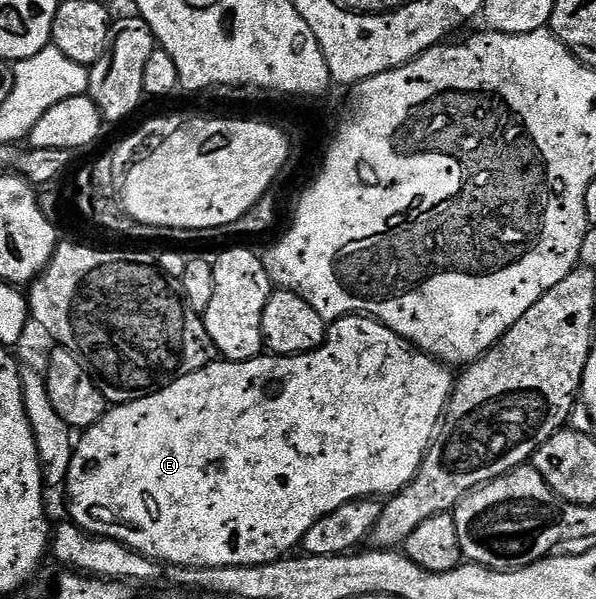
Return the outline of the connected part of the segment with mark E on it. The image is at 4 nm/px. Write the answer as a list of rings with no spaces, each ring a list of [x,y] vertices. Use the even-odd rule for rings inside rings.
[[[348,314],[345,318],[335,319],[327,327],[327,338],[322,346],[319,346],[316,350],[311,350],[307,354],[260,356],[250,358],[244,362],[229,362],[226,360],[210,362],[205,368],[201,368],[184,378],[177,379],[173,384],[169,384],[164,390],[159,390],[155,394],[138,398],[132,402],[112,405],[107,413],[103,415],[102,420],[82,431],[81,437],[74,443],[74,454],[65,483],[67,502],[71,505],[70,521],[79,526],[83,530],[83,533],[88,536],[112,538],[118,542],[124,542],[129,549],[136,550],[138,554],[144,554],[147,558],[154,558],[156,562],[166,564],[168,567],[208,566],[209,568],[217,568],[218,566],[264,566],[270,562],[278,562],[279,559],[288,557],[294,551],[291,550],[294,546],[296,549],[302,543],[305,532],[309,532],[309,528],[313,528],[313,524],[317,524],[317,520],[321,520],[321,516],[325,516],[329,512],[337,512],[337,508],[341,508],[341,504],[355,502],[359,498],[374,498],[379,500],[384,496],[400,494],[415,479],[417,472],[423,469],[423,458],[426,456],[428,450],[431,449],[431,444],[435,441],[441,429],[443,415],[447,412],[447,404],[453,397],[457,378],[456,375],[453,376],[451,374],[454,374],[452,367],[440,362],[432,354],[426,354],[423,350],[417,349],[411,341],[401,337],[397,332],[390,330],[384,322],[378,322],[375,318],[360,316],[358,314]]]

